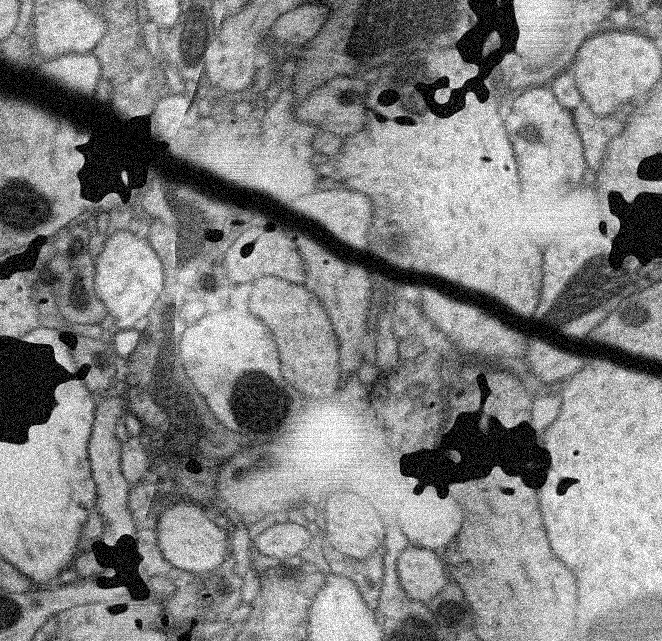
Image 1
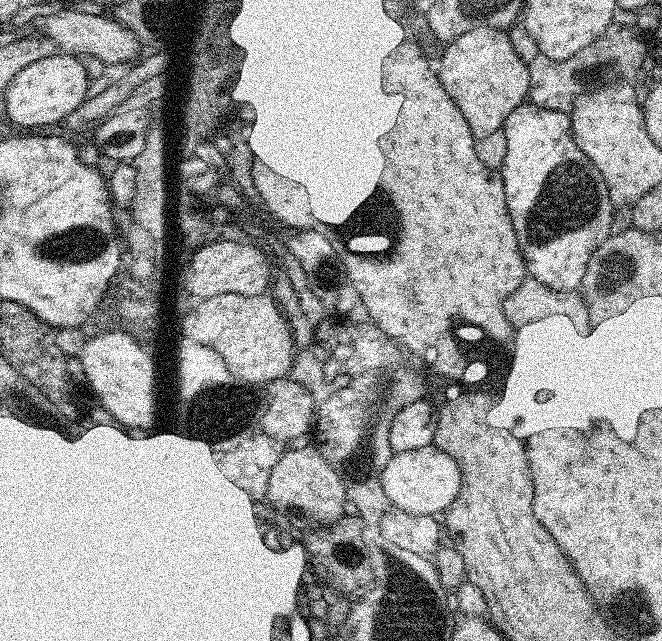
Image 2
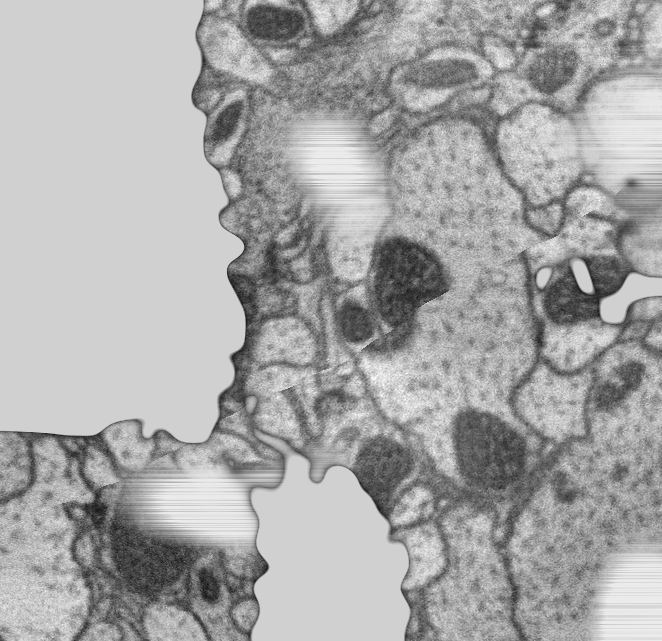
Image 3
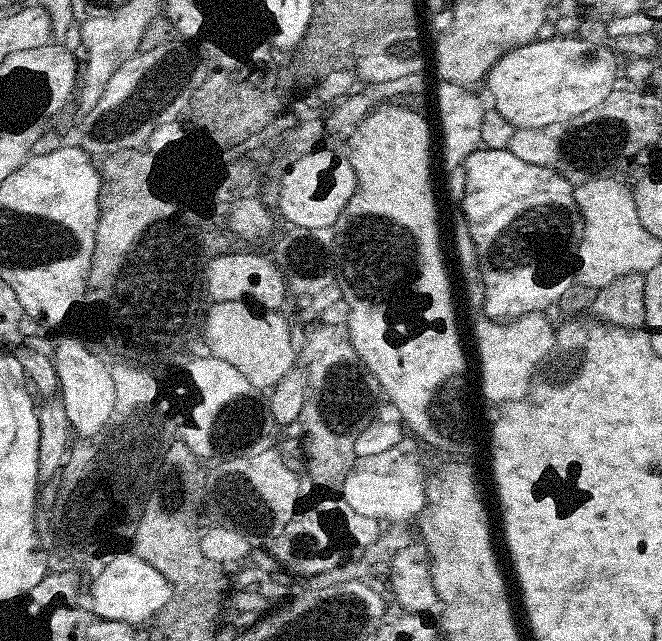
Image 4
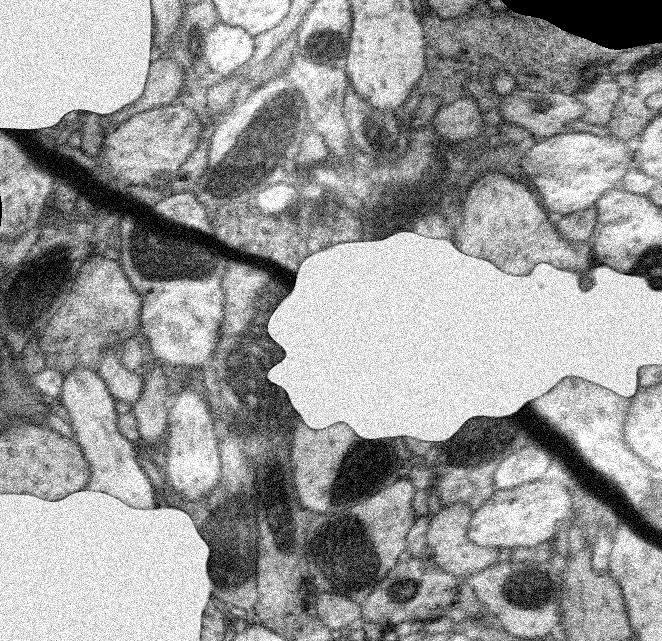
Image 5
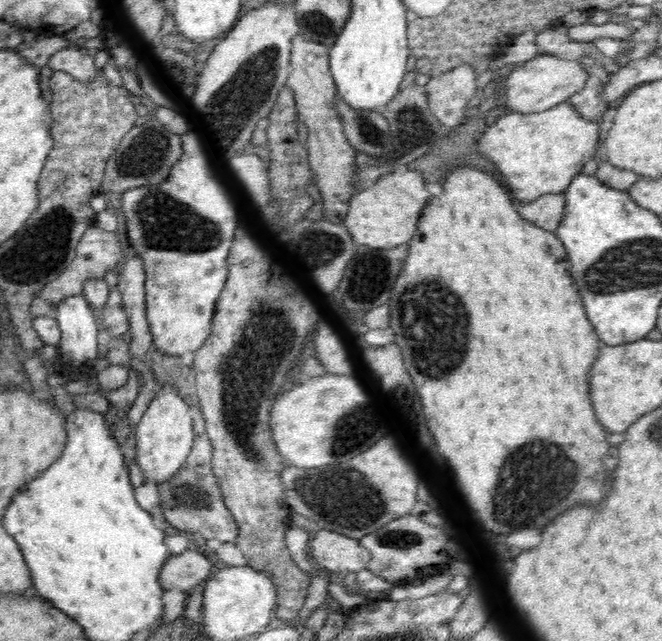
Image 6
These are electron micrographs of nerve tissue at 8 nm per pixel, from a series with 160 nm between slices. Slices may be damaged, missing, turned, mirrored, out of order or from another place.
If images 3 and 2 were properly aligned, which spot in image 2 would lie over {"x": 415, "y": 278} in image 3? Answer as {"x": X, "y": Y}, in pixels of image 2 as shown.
{"x": 381, "y": 224}

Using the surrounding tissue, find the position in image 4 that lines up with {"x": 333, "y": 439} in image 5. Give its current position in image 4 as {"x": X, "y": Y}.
{"x": 218, "y": 399}

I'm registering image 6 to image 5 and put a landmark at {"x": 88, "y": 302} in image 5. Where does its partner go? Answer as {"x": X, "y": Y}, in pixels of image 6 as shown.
{"x": 81, "y": 268}

